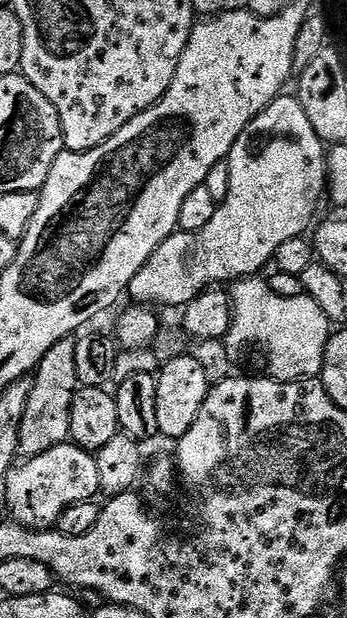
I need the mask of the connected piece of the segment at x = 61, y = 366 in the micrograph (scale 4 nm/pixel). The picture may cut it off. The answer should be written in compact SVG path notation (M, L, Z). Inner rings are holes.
M68 338L57 342L57 346L53 346L53 350L45 354L45 358L41 358L33 373L29 402L25 406L25 418L21 418L20 457L30 458L37 454L45 454L45 450L53 450L53 446L68 443L71 434L69 414L73 398L80 387L75 340Z

